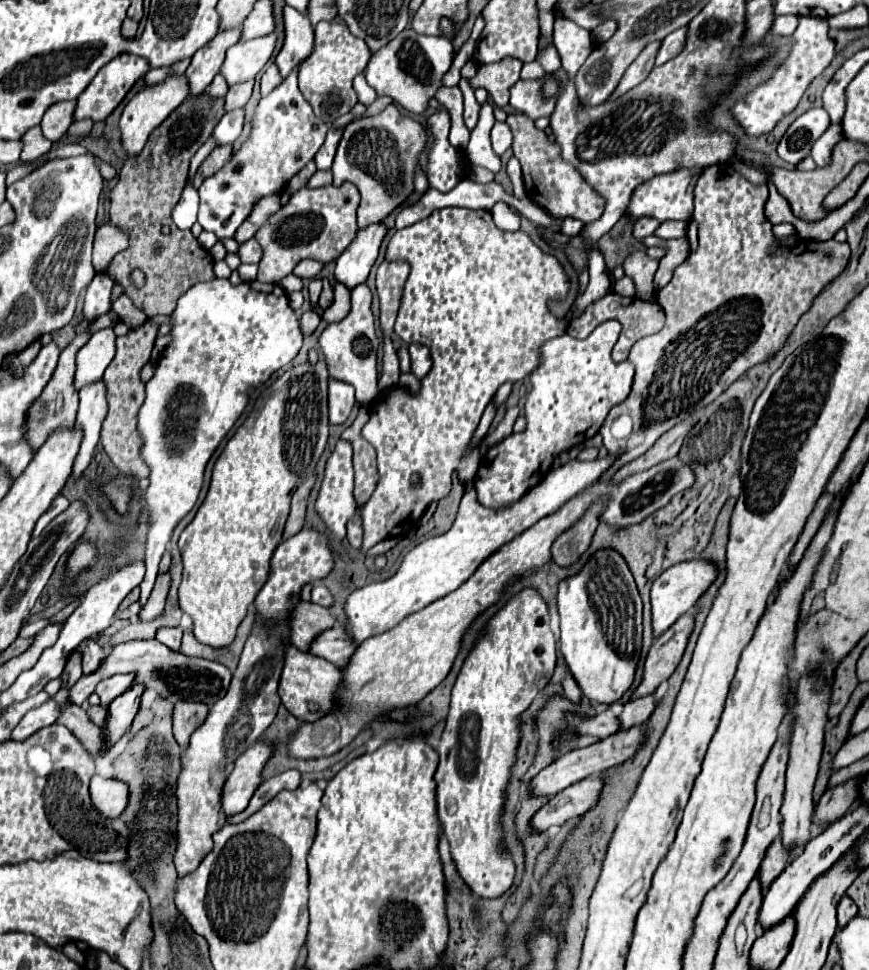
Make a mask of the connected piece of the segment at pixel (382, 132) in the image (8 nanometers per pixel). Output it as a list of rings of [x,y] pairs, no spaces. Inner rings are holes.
[[[394,104],[374,118],[354,120],[346,126],[340,140],[332,172],[334,186],[352,182],[362,196],[358,208],[358,228],[382,222],[392,210],[402,206],[414,192],[414,176],[420,154],[426,150],[428,134],[424,126],[408,116],[402,116]]]

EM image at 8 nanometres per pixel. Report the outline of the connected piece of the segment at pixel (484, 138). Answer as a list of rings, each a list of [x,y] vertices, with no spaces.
[[[484,88],[476,90],[476,100],[480,104],[480,116],[478,116],[478,124],[474,126],[474,130],[470,132],[470,144],[466,148],[468,160],[472,166],[484,166],[490,172],[500,172],[500,156],[494,154],[492,146],[490,146],[490,130],[494,126],[494,114],[492,114],[492,104],[488,98],[488,92]]]

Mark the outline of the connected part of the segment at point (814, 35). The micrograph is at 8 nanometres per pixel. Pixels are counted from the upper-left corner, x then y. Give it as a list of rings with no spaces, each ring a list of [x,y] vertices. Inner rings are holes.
[[[802,16],[800,24],[792,36],[794,36],[796,44],[792,46],[792,52],[790,52],[786,64],[774,74],[772,80],[764,82],[760,88],[752,90],[748,94],[748,98],[740,100],[732,108],[736,120],[744,126],[744,130],[750,136],[760,136],[760,134],[770,132],[786,114],[790,114],[796,108],[796,104],[800,102],[808,84],[818,74],[822,74],[822,70],[830,64],[830,60],[834,56],[834,42],[828,38],[828,22],[822,18]]]

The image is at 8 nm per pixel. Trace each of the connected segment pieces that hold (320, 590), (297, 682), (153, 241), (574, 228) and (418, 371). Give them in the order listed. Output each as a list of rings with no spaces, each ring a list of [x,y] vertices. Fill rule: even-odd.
[[[316,584],[314,588],[312,588],[312,602],[314,604],[320,604],[320,606],[326,606],[326,608],[330,608],[332,604],[334,604],[334,596],[332,596],[332,592],[322,584]]]
[[[288,646],[278,694],[282,698],[282,704],[288,708],[288,712],[292,716],[296,716],[298,720],[306,718],[306,722],[310,722],[310,718],[314,718],[314,716],[310,714],[308,706],[312,702],[330,706],[330,690],[334,690],[334,686],[338,686],[338,678],[342,678],[342,674],[338,674],[338,668],[334,664],[330,664],[324,658],[318,658],[310,652],[300,652],[296,646]]]
[[[200,94],[198,98],[186,98],[148,138],[138,158],[126,158],[118,184],[112,188],[110,222],[118,224],[130,234],[128,250],[120,252],[106,270],[114,282],[122,284],[128,298],[136,308],[144,310],[148,318],[170,316],[178,298],[194,284],[214,278],[214,260],[206,252],[190,230],[180,230],[172,222],[172,208],[178,204],[186,186],[186,174],[190,158],[212,136],[214,126],[224,114],[224,98],[210,98]],[[142,270],[146,282],[134,286],[130,274]]]
[[[566,220],[562,224],[562,234],[568,234],[568,236],[580,236],[580,232],[584,230],[584,224],[580,220]]]
[[[412,344],[410,358],[412,358],[412,374],[416,378],[424,378],[430,372],[430,350],[422,344]]]

